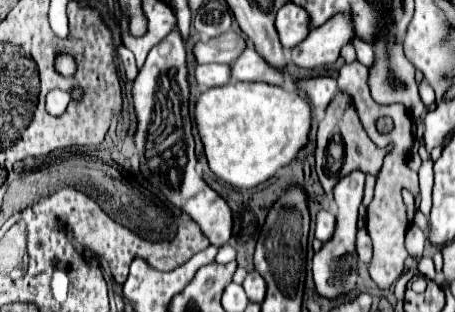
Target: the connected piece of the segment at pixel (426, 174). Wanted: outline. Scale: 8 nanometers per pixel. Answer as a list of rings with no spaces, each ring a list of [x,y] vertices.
[[[423,162],[419,168],[419,186],[421,186],[421,212],[429,214],[431,210],[431,188],[433,188],[433,162]]]

